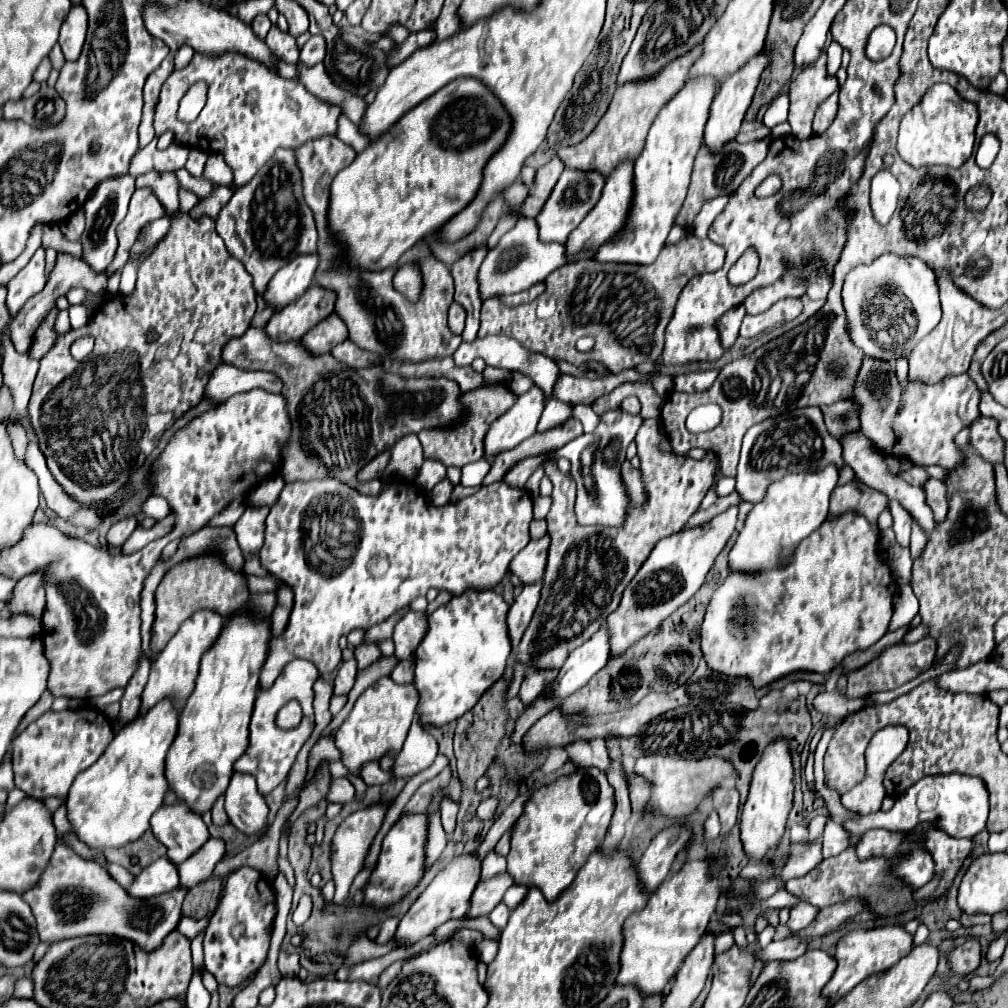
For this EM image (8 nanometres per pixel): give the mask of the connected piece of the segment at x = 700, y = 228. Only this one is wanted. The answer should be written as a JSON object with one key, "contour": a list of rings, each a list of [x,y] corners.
{"contour":[[[718,197],[718,199],[712,199],[708,203],[704,203],[704,207],[700,209],[700,213],[696,215],[694,219],[694,225],[692,225],[692,233],[696,237],[706,237],[708,235],[708,229],[712,225],[712,221],[716,219],[716,215],[724,209],[728,197]]]}

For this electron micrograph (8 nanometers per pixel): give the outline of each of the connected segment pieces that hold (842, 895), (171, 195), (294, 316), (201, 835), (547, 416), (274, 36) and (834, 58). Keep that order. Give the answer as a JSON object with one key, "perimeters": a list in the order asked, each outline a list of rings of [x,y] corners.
{"perimeters":[[[[850,845],[846,851],[842,851],[836,857],[824,859],[810,873],[790,879],[786,883],[786,889],[796,895],[804,895],[806,901],[818,909],[826,907],[826,905],[834,905],[838,901],[844,901],[846,897],[864,897],[870,903],[870,909],[878,911],[884,917],[908,911],[916,905],[916,903],[912,903],[912,889],[900,885],[892,875],[882,873],[882,857],[860,859],[856,855],[854,845]]],[[[170,171],[144,173],[144,175],[136,177],[136,187],[150,187],[168,213],[174,213],[180,207],[180,201],[178,201],[178,187],[180,185],[178,185],[176,175]]],[[[310,285],[306,293],[284,309],[276,311],[264,325],[264,333],[278,343],[300,341],[316,323],[326,319],[334,311],[336,293],[320,285]]],[[[184,803],[160,807],[152,815],[150,823],[154,837],[166,845],[168,859],[178,865],[210,839],[202,817],[198,813],[192,813]]],[[[552,399],[544,407],[544,413],[542,413],[540,421],[538,421],[538,431],[548,431],[548,429],[564,423],[570,415],[572,415],[572,407],[564,405],[564,403],[556,401],[556,399]]],[[[272,25],[272,29],[266,35],[266,43],[276,57],[280,57],[280,59],[284,59],[286,63],[292,63],[292,65],[298,63],[298,47],[296,47],[294,37],[290,33],[280,31],[278,25]]],[[[832,41],[832,43],[828,45],[826,53],[828,53],[828,71],[830,71],[832,75],[836,75],[838,67],[840,67],[840,59],[842,59],[842,47],[840,47],[836,41]]]]}

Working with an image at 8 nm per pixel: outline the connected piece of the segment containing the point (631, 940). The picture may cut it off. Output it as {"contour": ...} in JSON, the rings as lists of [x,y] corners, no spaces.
{"contour":[[[692,861],[686,863],[674,877],[666,879],[648,899],[646,907],[638,913],[632,913],[624,923],[624,949],[620,953],[620,973],[616,977],[616,985],[634,985],[644,995],[654,995],[664,989],[664,985],[676,975],[676,969],[682,965],[684,957],[696,947],[696,941],[706,931],[710,917],[716,911],[716,901],[720,897],[720,867],[716,863],[716,877],[708,879],[706,871],[710,869],[706,861]]]}

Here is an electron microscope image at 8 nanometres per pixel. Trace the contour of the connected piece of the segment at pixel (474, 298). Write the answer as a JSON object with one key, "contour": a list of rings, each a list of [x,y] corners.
{"contour":[[[480,245],[472,253],[468,253],[468,257],[464,255],[462,261],[456,261],[456,265],[450,267],[450,271],[454,275],[454,283],[456,283],[454,301],[458,301],[468,313],[466,327],[462,333],[464,341],[474,341],[478,335],[480,307],[482,307],[482,299],[478,293],[478,269],[480,269],[486,253],[488,253],[488,247]]]}

